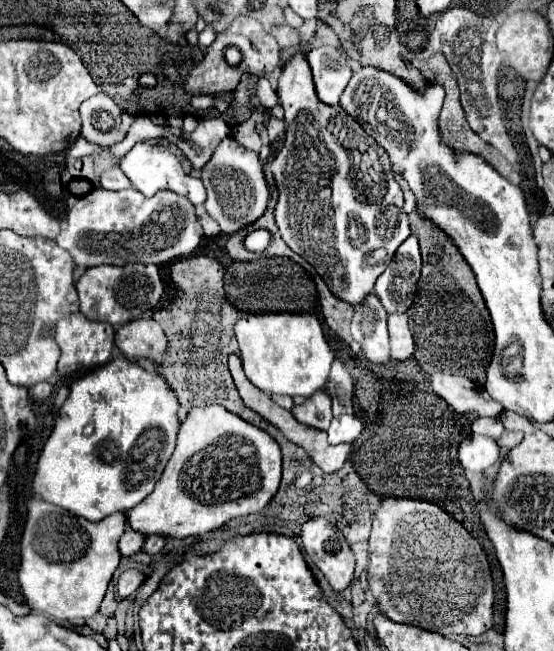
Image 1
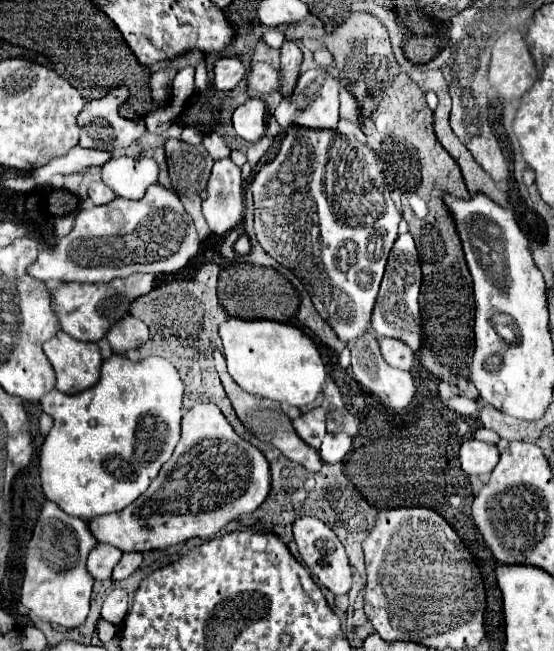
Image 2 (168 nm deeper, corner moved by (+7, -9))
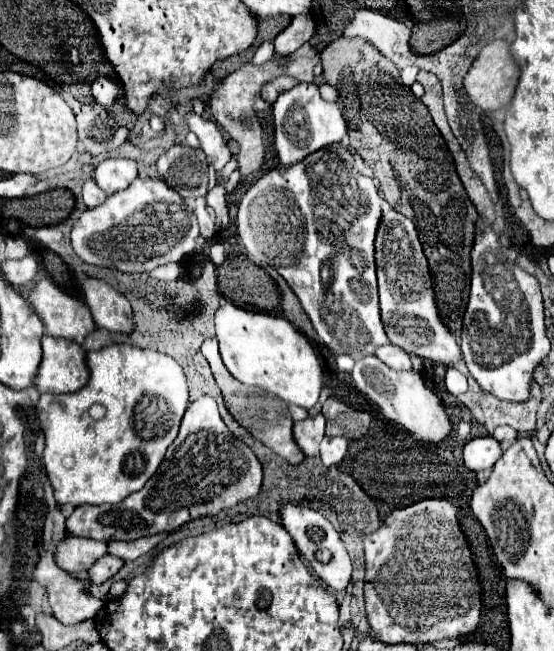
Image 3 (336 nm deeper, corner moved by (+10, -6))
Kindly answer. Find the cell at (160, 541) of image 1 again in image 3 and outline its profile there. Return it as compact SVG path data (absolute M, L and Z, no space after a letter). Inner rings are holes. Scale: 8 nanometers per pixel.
M105 555L105 557L97 559L97 563L93 563L93 567L89 569L89 579L91 579L91 583L105 583L121 567L123 567L123 559L113 557L113 555Z

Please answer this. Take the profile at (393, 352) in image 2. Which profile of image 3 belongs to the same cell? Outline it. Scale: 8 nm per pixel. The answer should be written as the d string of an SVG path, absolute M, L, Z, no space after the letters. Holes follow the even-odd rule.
M385 345L385 347L379 347L377 353L375 353L387 367L391 369L411 369L411 359L409 355L399 349L397 345Z

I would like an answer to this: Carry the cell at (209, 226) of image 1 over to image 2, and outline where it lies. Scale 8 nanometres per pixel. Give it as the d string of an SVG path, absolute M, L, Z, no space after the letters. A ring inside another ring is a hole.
M168 138L166 140L166 162L168 162L168 172L170 172L170 180L172 180L172 190L178 194L178 198L182 200L186 212L192 216L194 220L194 226L198 230L198 236L200 238L208 238L210 234L210 228L202 216L202 210L200 210L200 192L206 188L206 182L208 182L208 176L210 176L210 170L212 170L212 156L206 152L206 148L202 144L186 144L182 140L176 140L176 138Z

